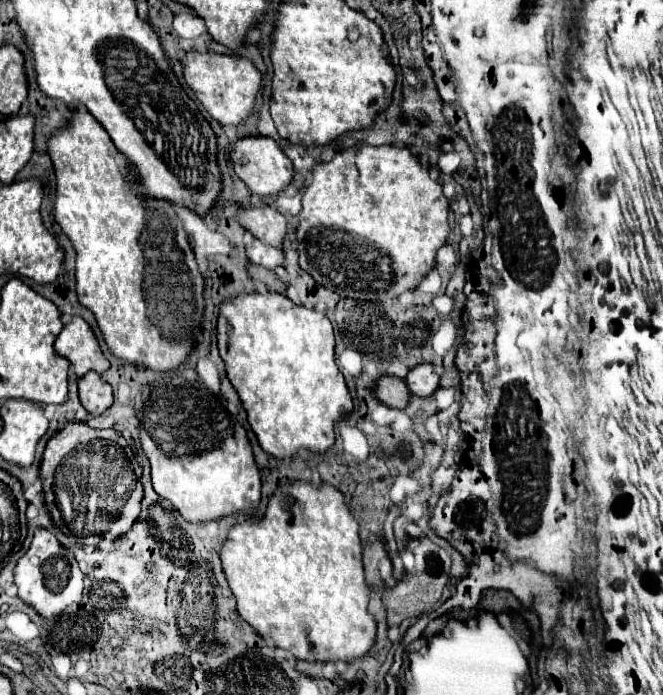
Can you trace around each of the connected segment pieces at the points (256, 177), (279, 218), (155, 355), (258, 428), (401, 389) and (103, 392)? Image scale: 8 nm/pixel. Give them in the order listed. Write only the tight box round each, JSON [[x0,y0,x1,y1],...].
[[230,137,294,197],[236,205,288,249],[48,105,204,371],[218,293,354,461],[376,375,410,409],[78,371,112,415]]

